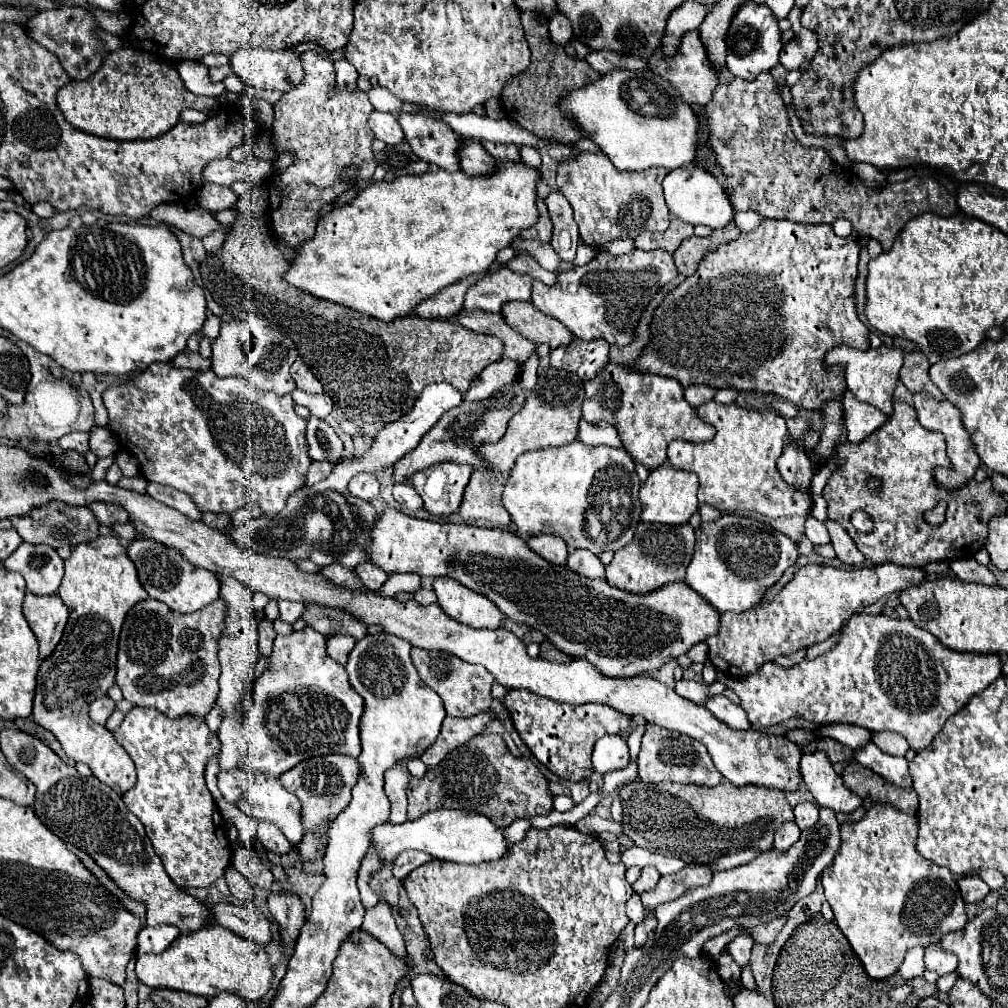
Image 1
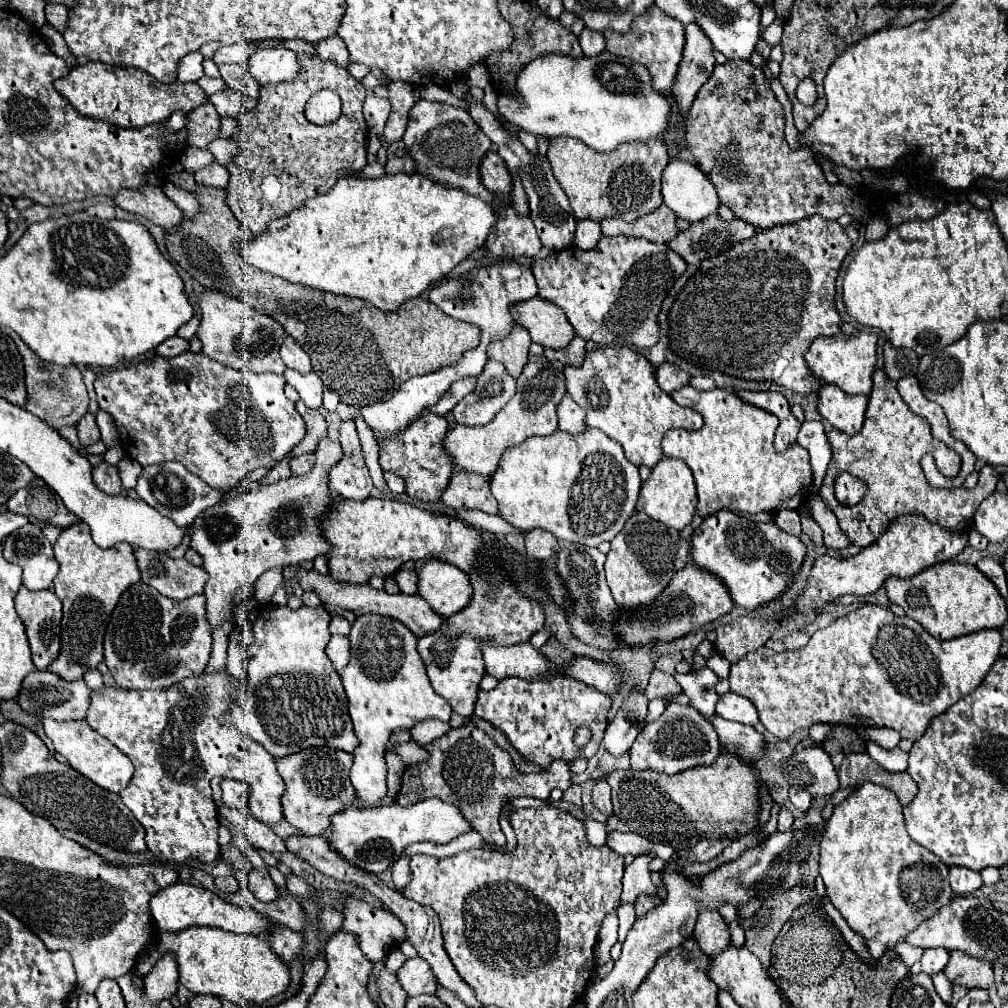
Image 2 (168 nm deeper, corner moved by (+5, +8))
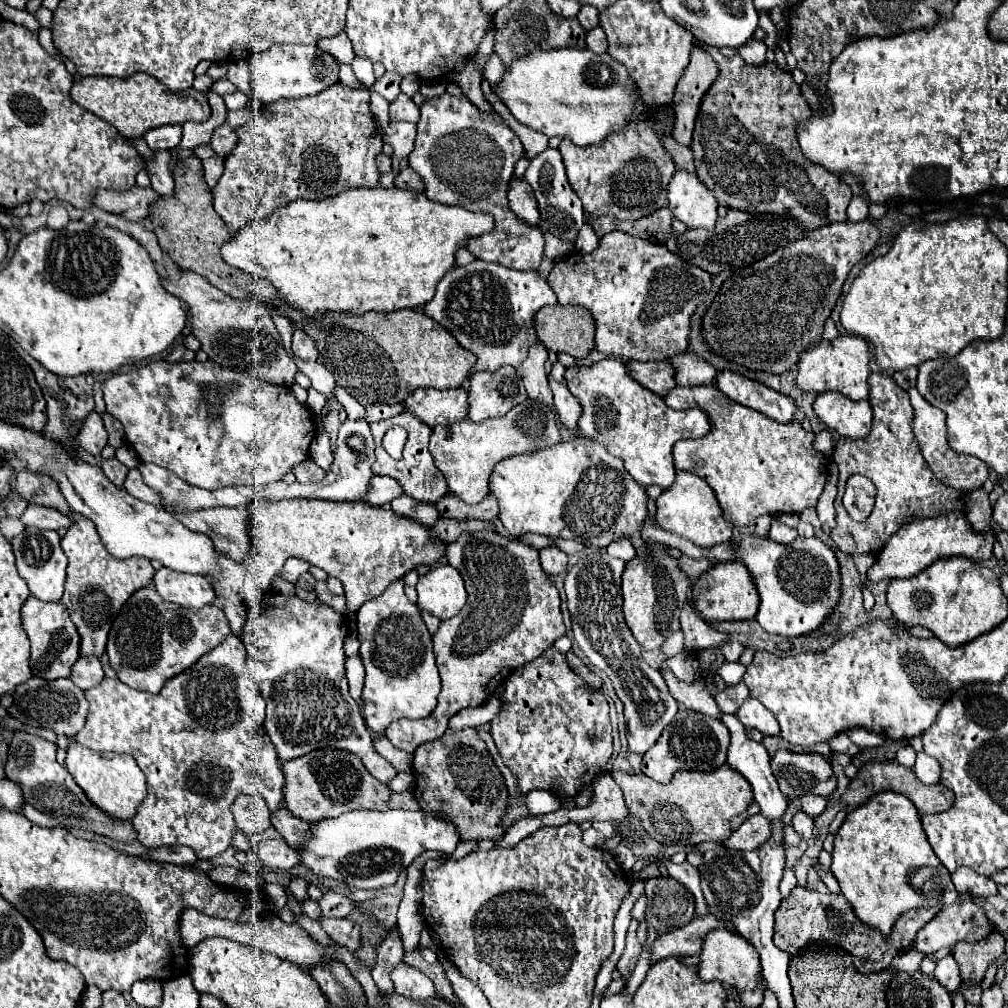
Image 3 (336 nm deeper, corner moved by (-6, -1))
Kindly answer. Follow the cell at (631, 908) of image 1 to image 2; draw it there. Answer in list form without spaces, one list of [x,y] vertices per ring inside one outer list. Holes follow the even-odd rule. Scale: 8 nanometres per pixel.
[[[622,905],[622,907],[618,907],[618,917],[620,917],[618,941],[620,941],[620,943],[624,943],[624,939],[626,939],[626,933],[630,931],[630,927],[632,927],[632,925],[634,925],[634,921],[636,921],[634,907],[632,907],[632,905]]]

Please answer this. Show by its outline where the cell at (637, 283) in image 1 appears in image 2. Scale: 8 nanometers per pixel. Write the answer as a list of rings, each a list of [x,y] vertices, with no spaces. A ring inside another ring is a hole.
[[[628,235],[602,237],[592,251],[582,251],[578,247],[554,251],[544,259],[534,261],[532,265],[532,273],[540,289],[538,295],[564,309],[578,337],[584,337],[586,341],[594,341],[598,345],[632,345],[636,349],[648,349],[658,343],[658,313],[662,301],[684,271],[686,261],[678,257],[678,253],[674,253],[670,247]]]

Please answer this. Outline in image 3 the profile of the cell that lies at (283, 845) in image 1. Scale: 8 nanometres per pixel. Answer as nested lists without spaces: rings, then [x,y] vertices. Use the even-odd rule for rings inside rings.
[[[283,838],[261,840],[255,846],[255,852],[259,854],[261,862],[265,866],[271,866],[271,868],[289,870],[289,868],[293,868],[293,866],[299,864],[299,854]]]

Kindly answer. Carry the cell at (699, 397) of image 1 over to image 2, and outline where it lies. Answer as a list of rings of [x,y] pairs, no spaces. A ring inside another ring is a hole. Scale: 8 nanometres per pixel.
[[[664,361],[662,365],[656,367],[656,381],[658,381],[660,389],[666,393],[672,393],[674,389],[688,385],[688,379],[690,379],[690,373],[686,373],[684,369],[680,369],[678,365],[674,365],[670,361]]]

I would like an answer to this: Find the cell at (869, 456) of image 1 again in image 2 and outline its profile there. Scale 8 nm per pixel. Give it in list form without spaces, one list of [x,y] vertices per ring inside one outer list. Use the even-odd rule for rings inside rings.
[[[876,369],[872,377],[874,387],[868,397],[866,421],[860,433],[852,437],[836,429],[828,433],[828,441],[832,443],[832,461],[820,487],[820,497],[824,497],[828,507],[838,517],[842,533],[850,539],[850,543],[858,547],[868,547],[872,541],[878,539],[878,535],[882,535],[882,531],[886,529],[886,525],[890,525],[890,521],[894,521],[894,517],[908,513],[922,513],[928,521],[934,521],[950,531],[968,531],[978,505],[996,491],[1000,475],[994,467],[986,465],[982,467],[978,485],[974,489],[932,487],[922,473],[920,459],[924,453],[948,455],[948,447],[942,445],[942,441],[934,441],[934,437],[930,437],[930,427],[926,425],[926,421],[922,421],[922,417],[914,417],[914,413],[906,409],[906,403],[896,391],[896,381],[888,379],[882,369]],[[842,471],[866,479],[868,483],[868,493],[864,501],[860,501],[856,507],[840,505],[834,497],[834,479]]]

